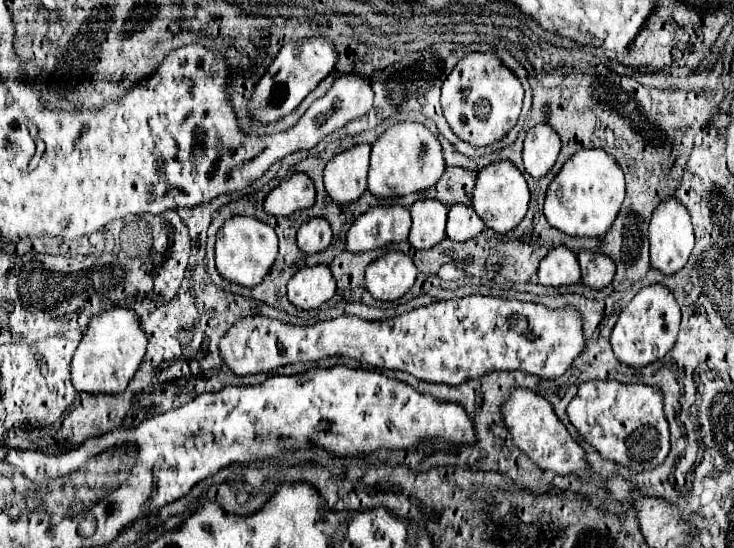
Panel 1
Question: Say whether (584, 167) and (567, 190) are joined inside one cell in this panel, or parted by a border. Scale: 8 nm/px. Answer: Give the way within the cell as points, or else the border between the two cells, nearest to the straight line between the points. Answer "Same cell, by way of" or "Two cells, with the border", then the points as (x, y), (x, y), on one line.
Same cell, by way of (567, 187)

